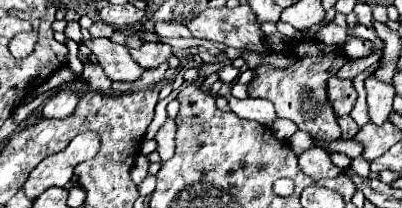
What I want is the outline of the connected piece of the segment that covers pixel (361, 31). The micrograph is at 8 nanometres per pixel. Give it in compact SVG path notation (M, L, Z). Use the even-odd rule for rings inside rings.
M356 24L356 28L354 28L352 32L348 32L348 34L358 36L358 38L368 38L368 40L374 44L374 50L378 50L378 48L382 48L382 46L384 46L384 44L382 44L382 40L376 36L376 32L374 32L374 30L370 30L370 28L366 28L366 26Z

